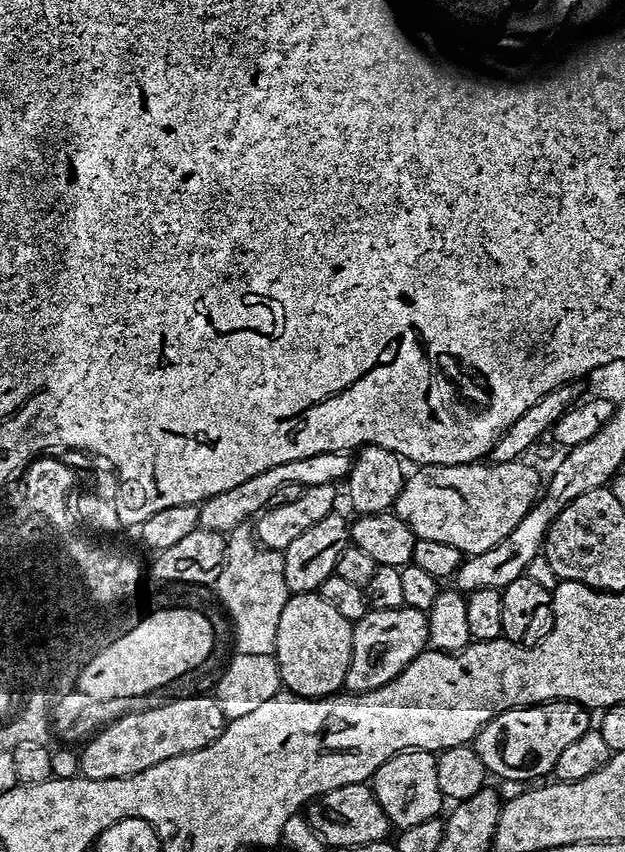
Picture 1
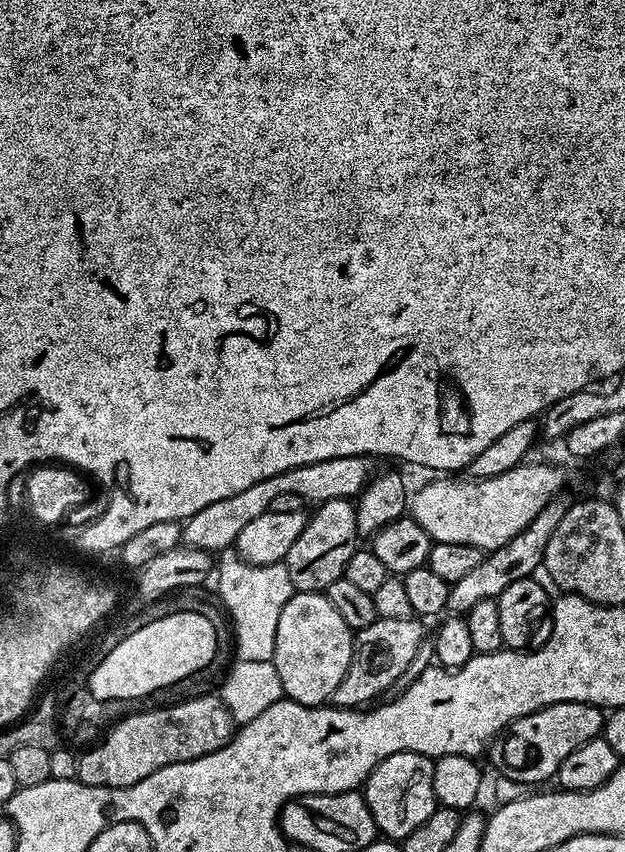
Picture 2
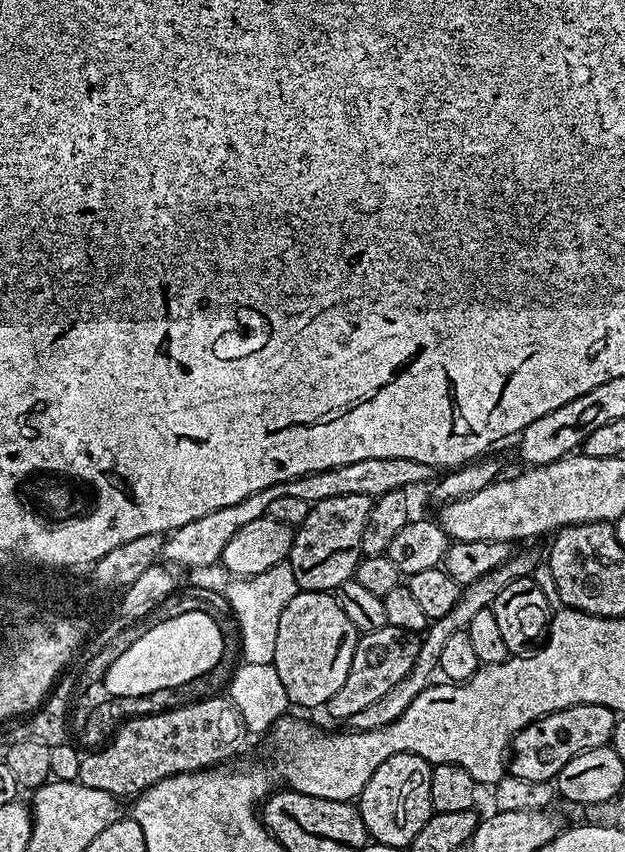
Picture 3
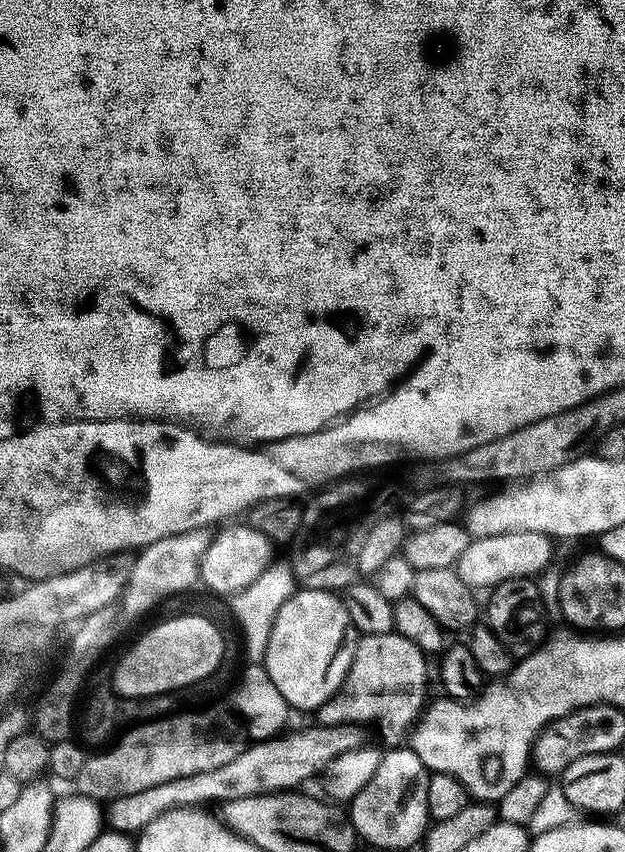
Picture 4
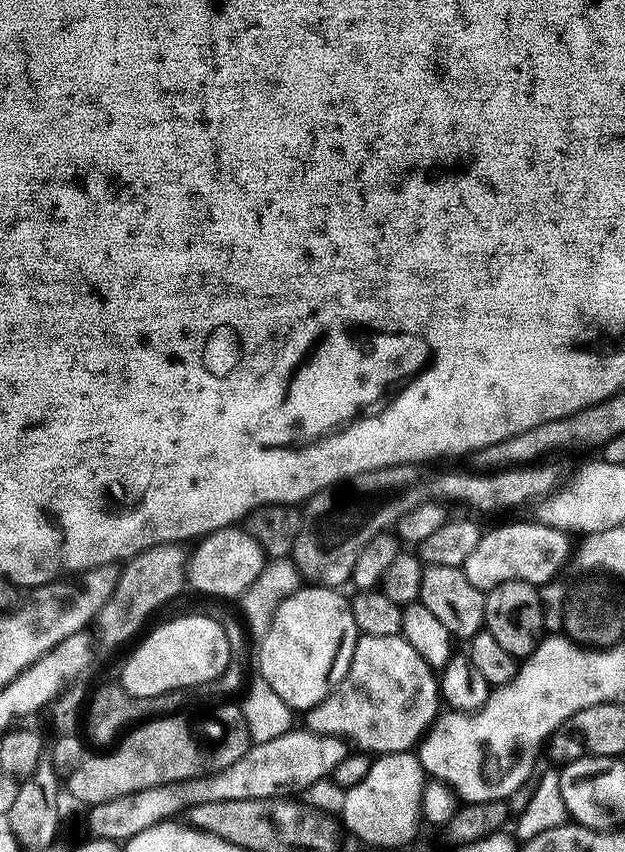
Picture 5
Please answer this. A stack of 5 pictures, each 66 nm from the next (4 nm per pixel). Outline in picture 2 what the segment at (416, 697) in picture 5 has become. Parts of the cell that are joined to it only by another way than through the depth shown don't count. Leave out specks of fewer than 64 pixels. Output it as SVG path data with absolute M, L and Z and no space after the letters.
M412 616L404 618L378 618L370 626L359 629L352 641L352 657L350 666L338 682L338 686L330 697L331 703L338 708L360 708L369 702L375 701L379 692L384 692L392 684L392 656L388 653L388 640L396 640L396 652L400 655L401 665L406 666L411 662L420 640L424 636L424 628L419 624L419 619Z

